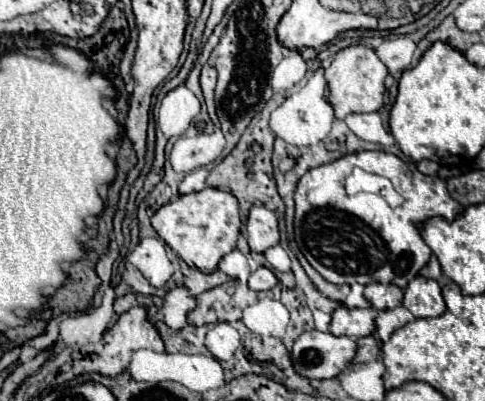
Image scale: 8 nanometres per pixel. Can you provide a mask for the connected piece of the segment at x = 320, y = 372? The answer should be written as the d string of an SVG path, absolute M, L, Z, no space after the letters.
M317 329L303 333L291 351L297 373L309 379L333 379L355 357L357 343L351 337L335 337Z

